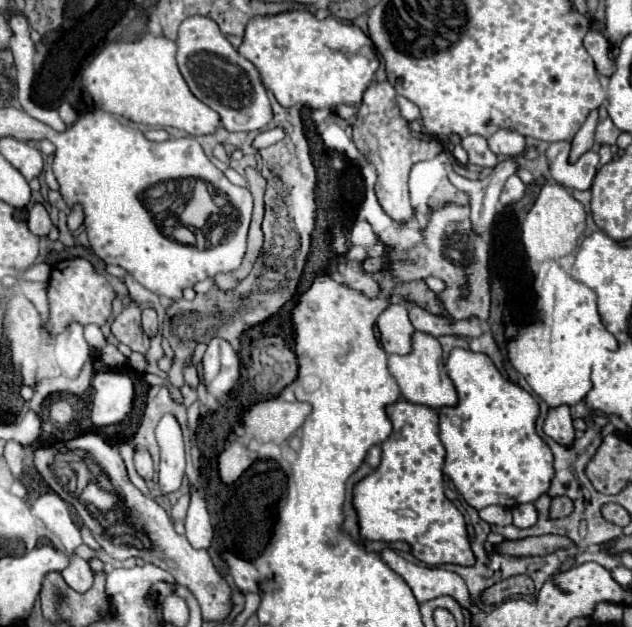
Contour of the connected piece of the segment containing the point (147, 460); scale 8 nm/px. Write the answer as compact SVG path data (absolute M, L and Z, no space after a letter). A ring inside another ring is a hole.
M136 450L134 454L134 464L136 464L136 472L148 482L154 476L154 468L152 468L152 458L146 450Z

